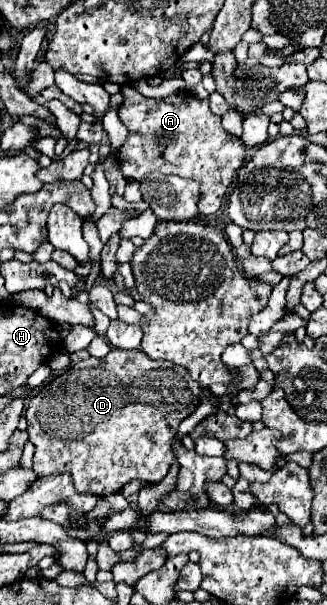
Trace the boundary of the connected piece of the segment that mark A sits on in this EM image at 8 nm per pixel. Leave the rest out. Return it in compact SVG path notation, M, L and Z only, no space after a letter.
M124 86L121 87L121 93L124 94L124 102L120 104L118 114L120 114L122 124L128 128L128 138L120 146L120 150L116 154L116 160L120 164L120 170L122 170L124 178L140 182L150 172L176 174L176 176L192 178L192 180L200 182L200 186L202 186L200 188L200 202L198 202L200 204L200 214L204 214L204 216L214 214L220 208L222 196L226 194L228 186L234 182L234 176L236 176L236 172L242 166L242 160L246 156L242 140L228 134L222 128L220 116L210 112L208 100L198 100L190 92L178 92L178 94L168 96L168 98L146 98L138 90L134 90L130 86Z

